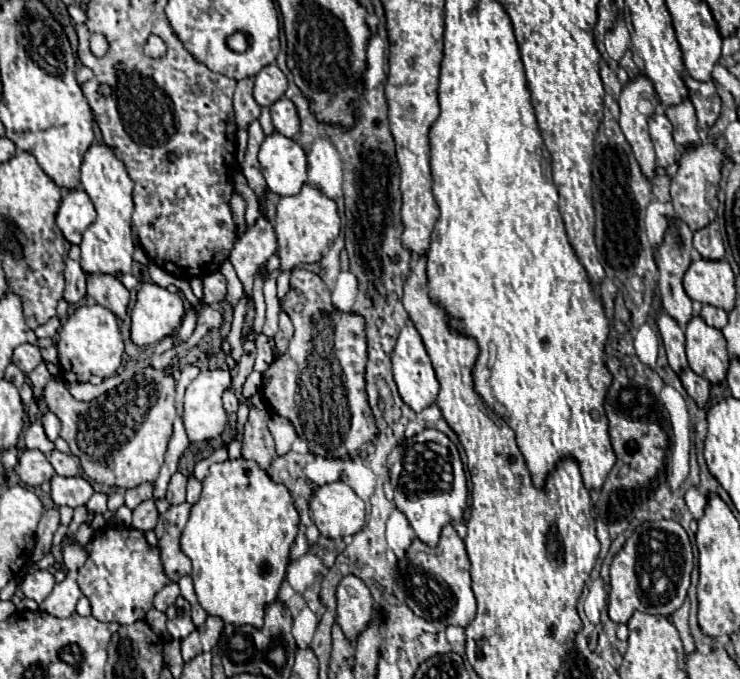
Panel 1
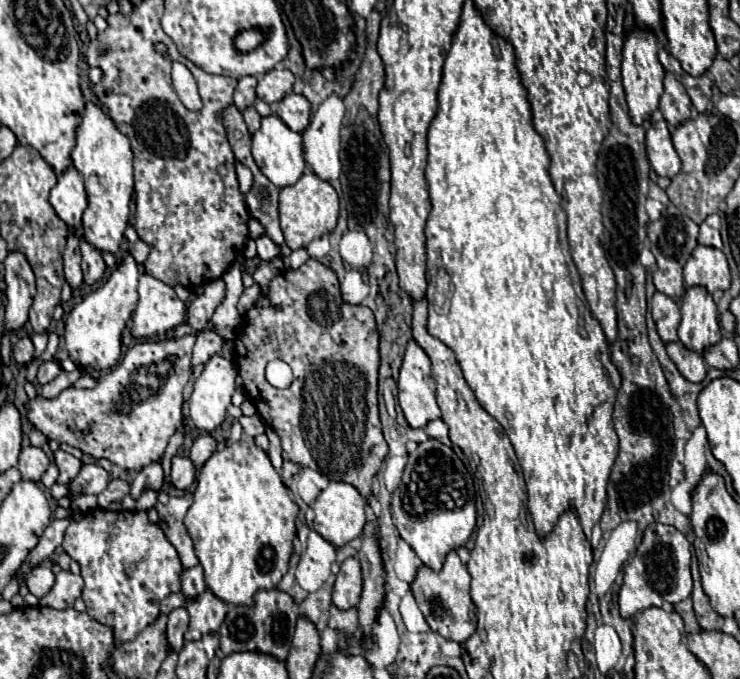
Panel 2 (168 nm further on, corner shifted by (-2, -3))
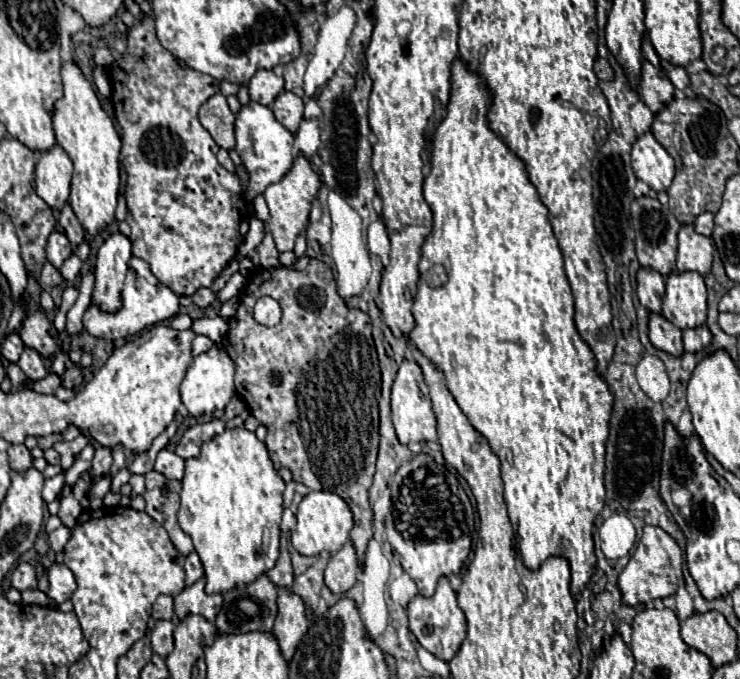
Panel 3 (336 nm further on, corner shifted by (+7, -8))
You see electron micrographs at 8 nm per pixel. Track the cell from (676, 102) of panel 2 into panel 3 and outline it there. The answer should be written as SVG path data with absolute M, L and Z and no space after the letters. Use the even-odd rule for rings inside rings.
M645 60L641 68L639 96L653 114L659 114L673 100L675 88L661 68L655 68L651 62Z

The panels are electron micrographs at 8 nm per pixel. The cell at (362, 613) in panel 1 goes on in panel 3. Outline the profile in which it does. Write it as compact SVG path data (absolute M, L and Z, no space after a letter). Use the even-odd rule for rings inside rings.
M347 542L339 552L335 552L325 568L325 586L333 594L347 592L357 582L357 556L351 542Z

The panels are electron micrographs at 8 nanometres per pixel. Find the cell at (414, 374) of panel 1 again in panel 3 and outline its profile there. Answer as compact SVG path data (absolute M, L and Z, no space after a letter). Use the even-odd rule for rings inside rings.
M403 360L403 364L397 370L397 376L393 382L393 392L391 392L391 412L393 412L395 432L397 432L401 444L437 440L435 414L431 408L429 390L427 390L427 384L423 382L423 374L421 374L419 364L413 360Z

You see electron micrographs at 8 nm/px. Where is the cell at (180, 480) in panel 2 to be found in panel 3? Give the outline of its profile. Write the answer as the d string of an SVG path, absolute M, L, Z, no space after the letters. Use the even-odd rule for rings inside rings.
M161 450L157 454L155 472L163 474L165 478L169 478L169 480L183 480L183 468L185 468L185 460L181 456L177 456L175 452Z

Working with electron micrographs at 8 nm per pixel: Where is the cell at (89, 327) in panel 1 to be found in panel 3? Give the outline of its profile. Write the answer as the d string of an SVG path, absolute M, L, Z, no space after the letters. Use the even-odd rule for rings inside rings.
M111 234L99 248L95 264L95 288L91 294L91 304L99 310L111 314L121 310L121 292L129 258L131 242L123 234Z

